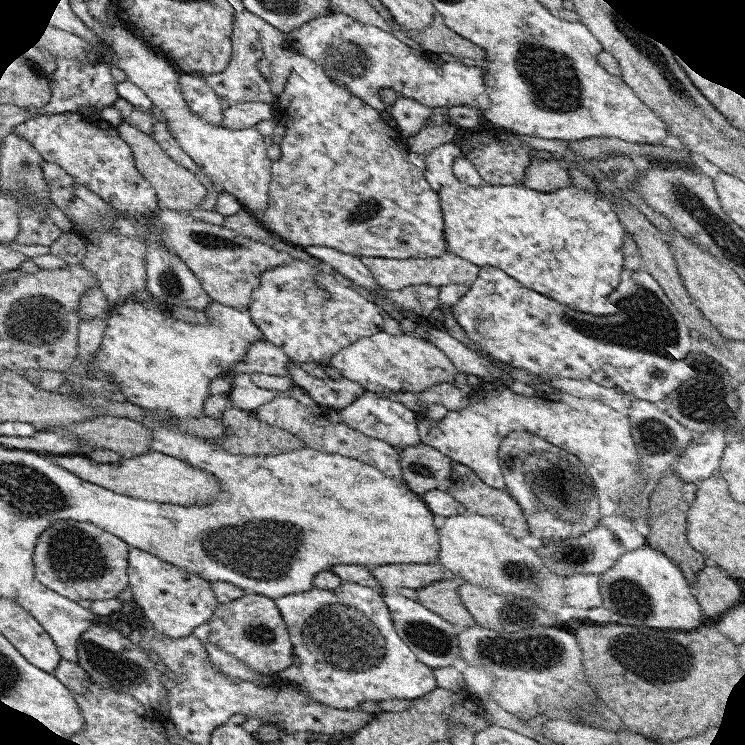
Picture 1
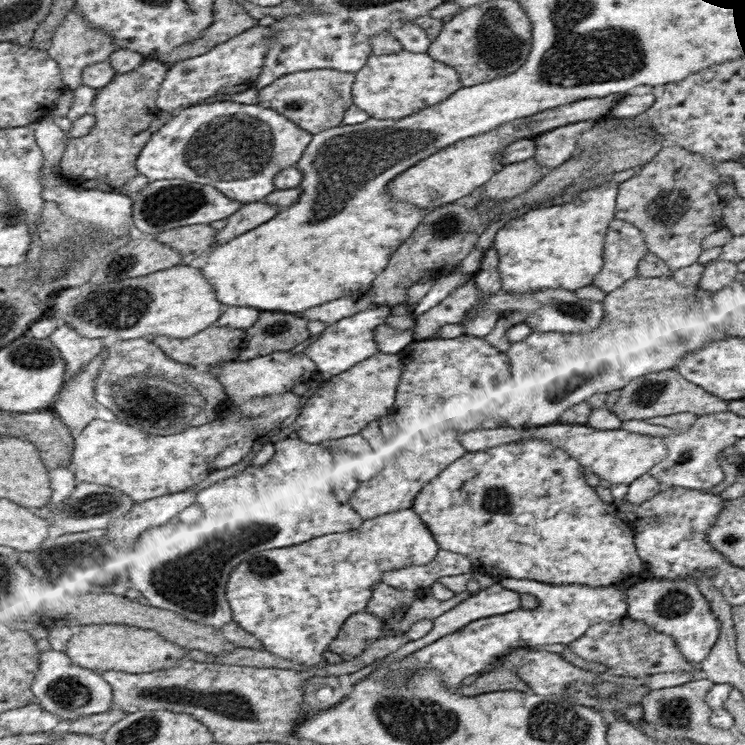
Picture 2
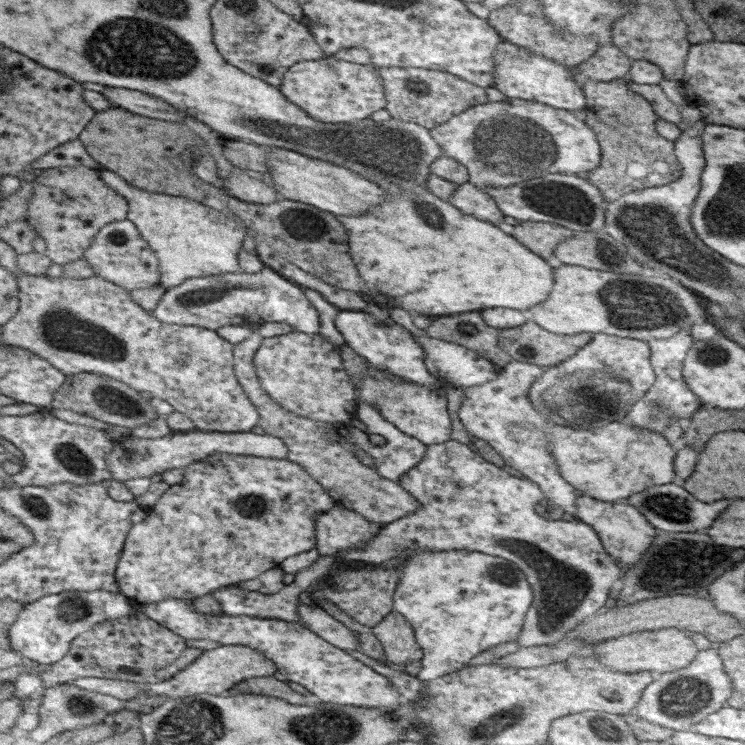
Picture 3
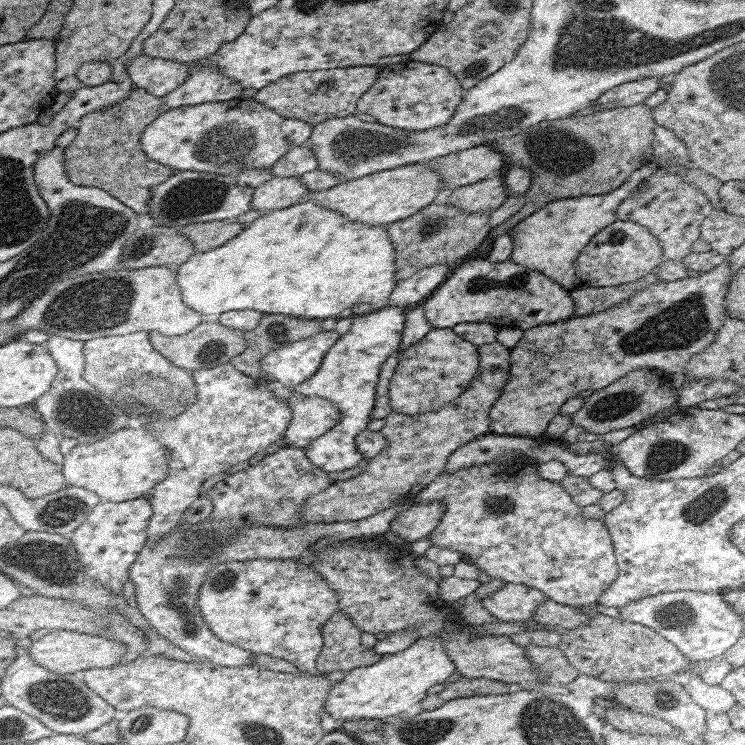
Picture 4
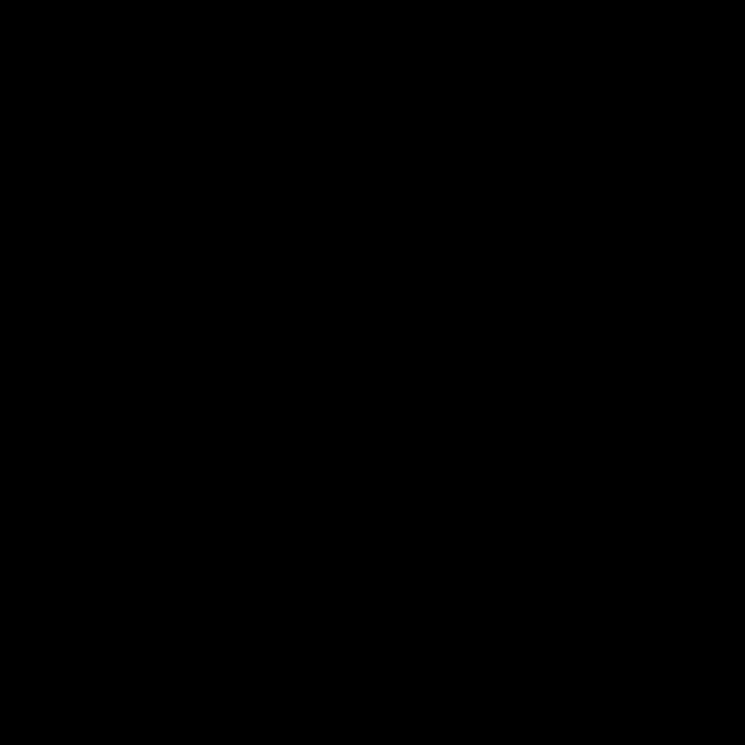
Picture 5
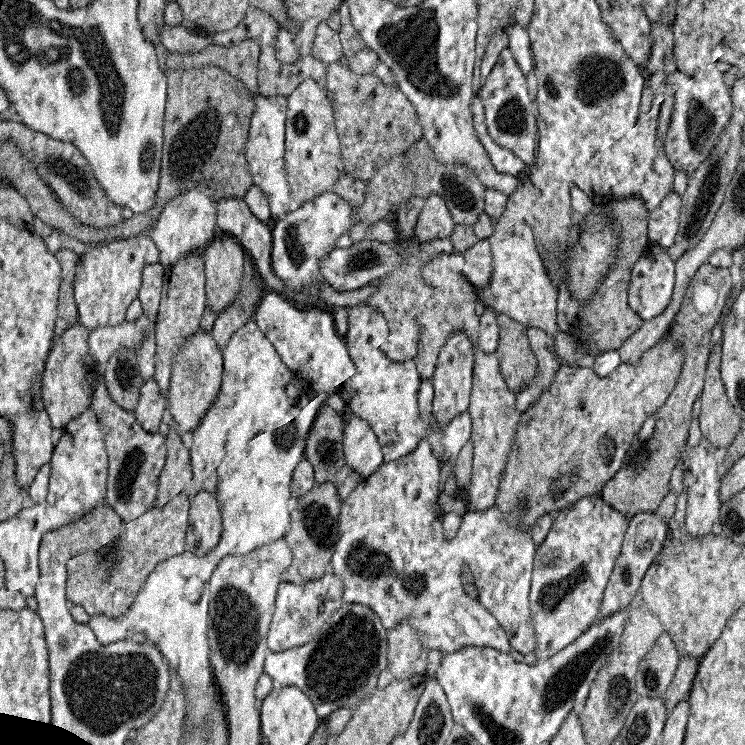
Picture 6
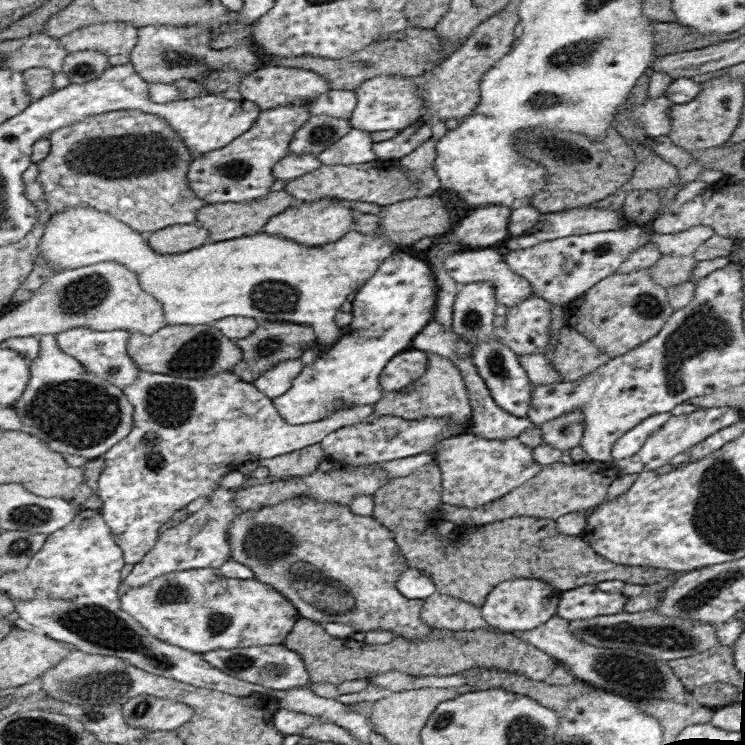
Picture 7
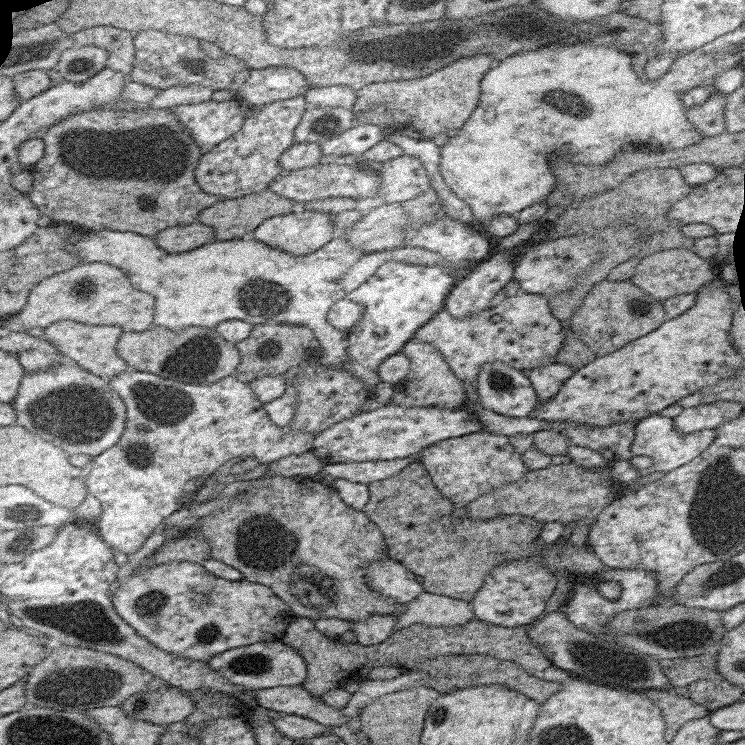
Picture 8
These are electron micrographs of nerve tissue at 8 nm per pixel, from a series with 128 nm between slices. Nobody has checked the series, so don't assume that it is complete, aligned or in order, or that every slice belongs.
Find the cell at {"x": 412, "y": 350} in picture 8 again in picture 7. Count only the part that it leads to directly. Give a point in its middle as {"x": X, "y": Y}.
{"x": 441, "y": 392}

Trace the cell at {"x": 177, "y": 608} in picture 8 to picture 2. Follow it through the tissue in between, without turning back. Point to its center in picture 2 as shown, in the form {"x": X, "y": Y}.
{"x": 294, "y": 599}

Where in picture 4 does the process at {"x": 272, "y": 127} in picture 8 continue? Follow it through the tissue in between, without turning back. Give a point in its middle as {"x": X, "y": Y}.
{"x": 188, "y": 197}

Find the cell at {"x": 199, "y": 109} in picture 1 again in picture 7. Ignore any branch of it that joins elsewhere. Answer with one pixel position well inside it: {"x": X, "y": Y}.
{"x": 680, "y": 433}

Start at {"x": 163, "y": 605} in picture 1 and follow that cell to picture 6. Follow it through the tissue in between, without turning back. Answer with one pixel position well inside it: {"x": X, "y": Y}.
{"x": 107, "y": 281}

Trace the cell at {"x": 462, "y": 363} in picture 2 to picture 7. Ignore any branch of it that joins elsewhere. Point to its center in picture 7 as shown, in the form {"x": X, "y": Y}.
{"x": 404, "y": 370}

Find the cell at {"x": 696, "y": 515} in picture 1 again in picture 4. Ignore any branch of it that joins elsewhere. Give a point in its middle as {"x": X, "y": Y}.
{"x": 5, "y": 457}

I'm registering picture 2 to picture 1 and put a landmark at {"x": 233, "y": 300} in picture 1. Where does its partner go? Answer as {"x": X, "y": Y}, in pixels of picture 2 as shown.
{"x": 533, "y": 345}

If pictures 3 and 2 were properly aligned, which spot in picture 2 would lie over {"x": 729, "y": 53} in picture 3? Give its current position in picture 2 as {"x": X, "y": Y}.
{"x": 10, "y": 55}

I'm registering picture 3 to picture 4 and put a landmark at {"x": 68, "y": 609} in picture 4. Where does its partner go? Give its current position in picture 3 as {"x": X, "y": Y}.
{"x": 676, "y": 609}

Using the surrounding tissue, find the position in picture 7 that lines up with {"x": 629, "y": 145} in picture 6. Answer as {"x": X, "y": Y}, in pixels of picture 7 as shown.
{"x": 650, "y": 548}

